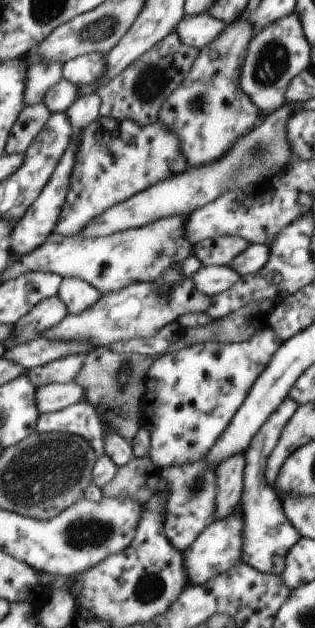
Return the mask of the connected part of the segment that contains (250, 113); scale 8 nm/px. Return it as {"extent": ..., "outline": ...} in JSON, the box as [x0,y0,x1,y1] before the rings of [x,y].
{"extent":[158,16,264,168],"outline":[[[244,16],[232,25],[226,25],[225,30],[211,43],[200,49],[197,60],[193,63],[189,74],[182,85],[166,100],[165,106],[158,114],[158,120],[173,129],[181,141],[182,153],[186,156],[192,168],[208,165],[219,161],[236,144],[236,140],[248,133],[253,127],[263,122],[264,116],[245,94],[240,85],[242,68],[247,57],[250,40],[254,37],[254,28]]]}

